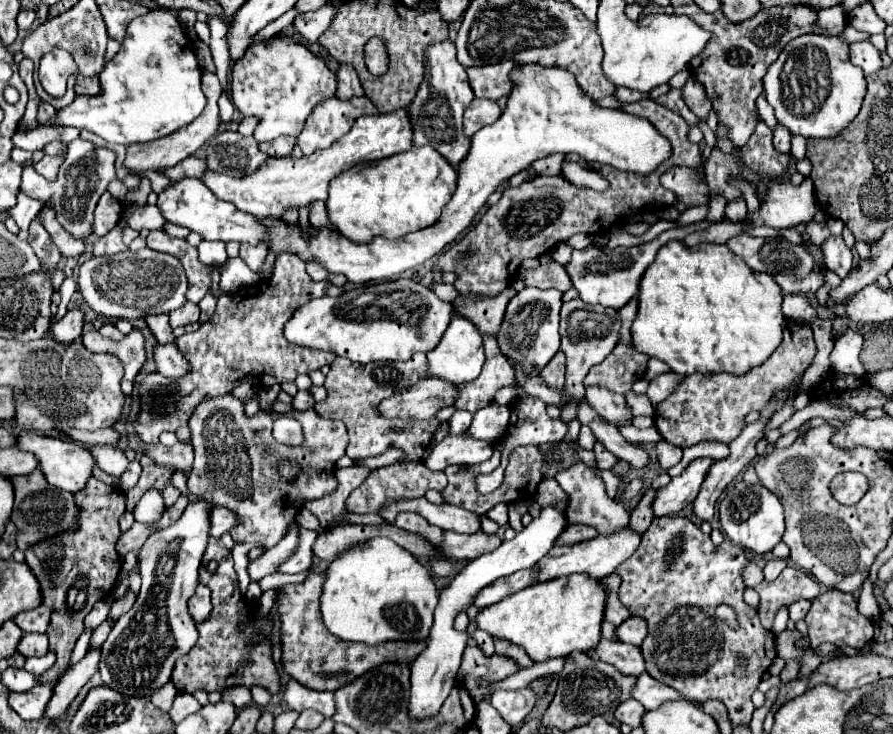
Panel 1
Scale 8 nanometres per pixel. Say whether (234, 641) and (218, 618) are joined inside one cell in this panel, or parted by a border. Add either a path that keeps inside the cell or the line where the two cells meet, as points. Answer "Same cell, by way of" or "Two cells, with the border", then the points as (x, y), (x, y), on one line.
Same cell, by way of (234, 637)

